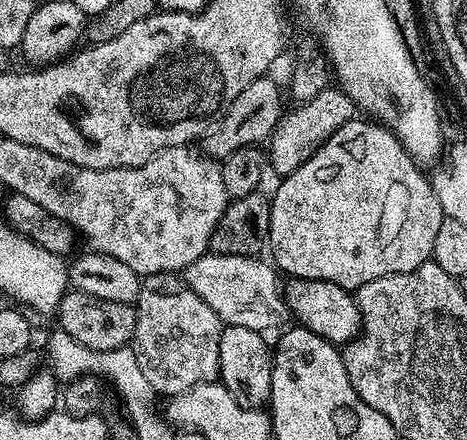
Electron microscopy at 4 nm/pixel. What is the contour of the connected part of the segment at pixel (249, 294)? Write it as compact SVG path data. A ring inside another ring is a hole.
M207 254L196 258L196 262L184 270L184 279L189 288L196 290L196 294L216 310L223 325L245 326L247 330L266 334L269 328L281 329L288 320L283 281L278 281L279 273L267 264L253 256Z

